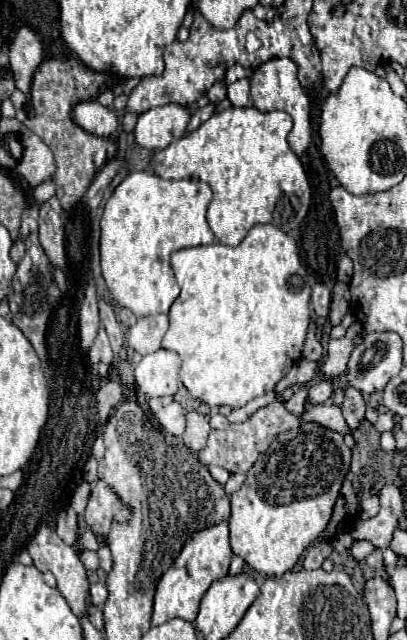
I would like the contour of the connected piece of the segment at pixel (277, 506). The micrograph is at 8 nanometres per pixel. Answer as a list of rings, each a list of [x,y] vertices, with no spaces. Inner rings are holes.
[[[302,421],[300,427],[280,433],[268,447],[266,453],[258,457],[246,475],[240,491],[230,495],[232,515],[230,515],[230,545],[236,555],[240,555],[254,571],[266,573],[268,577],[284,575],[296,563],[302,551],[326,529],[336,497],[340,493],[342,481],[350,469],[350,457],[344,445],[344,437],[330,431],[314,421]]]

